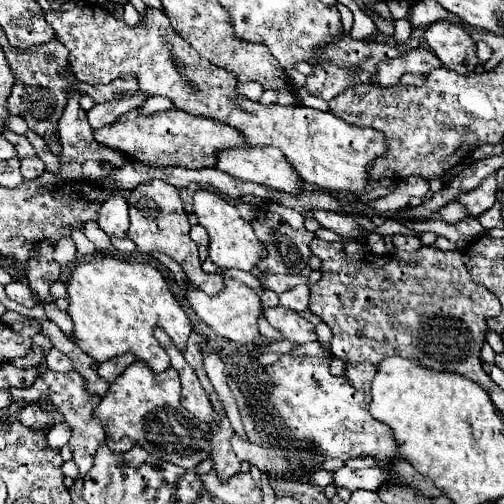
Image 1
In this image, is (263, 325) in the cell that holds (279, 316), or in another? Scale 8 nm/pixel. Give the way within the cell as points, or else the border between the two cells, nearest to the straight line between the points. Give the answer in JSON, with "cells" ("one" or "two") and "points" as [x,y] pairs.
{"cells":"two","points":[[263,315],[268,320],[268,323],[283,336],[283,339]]}

